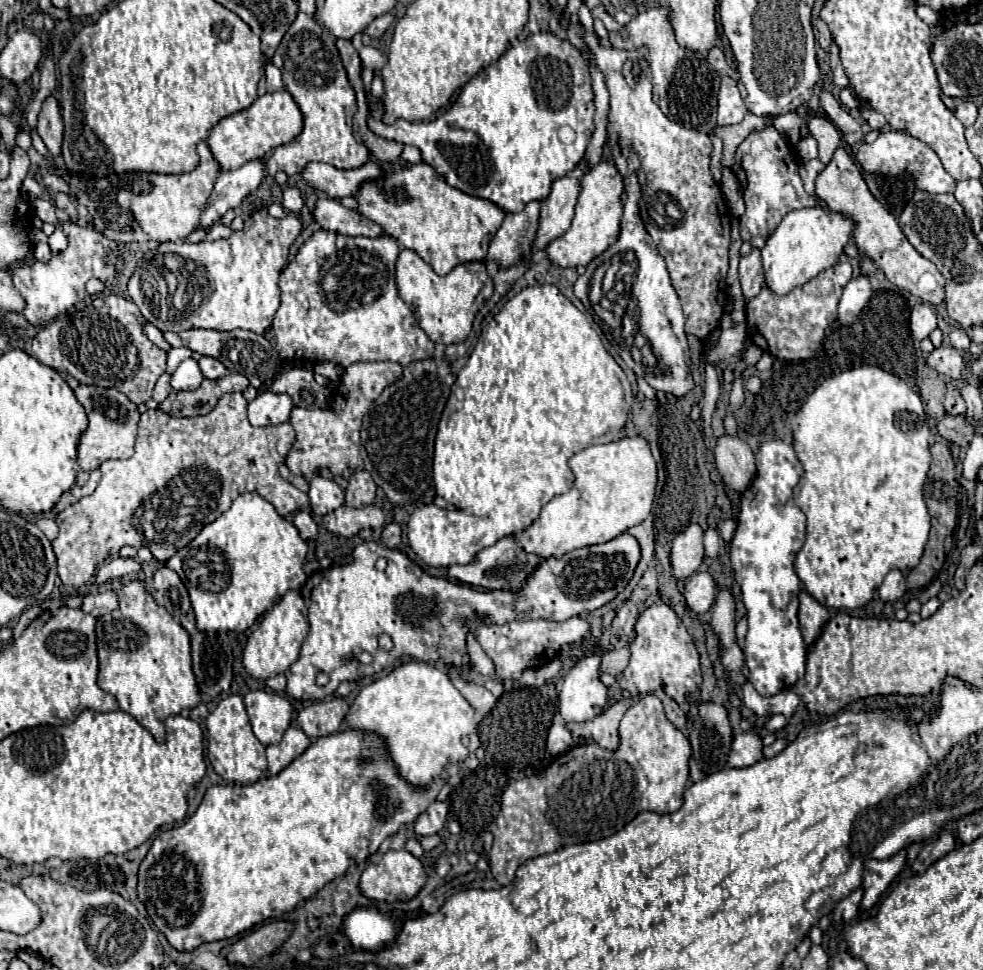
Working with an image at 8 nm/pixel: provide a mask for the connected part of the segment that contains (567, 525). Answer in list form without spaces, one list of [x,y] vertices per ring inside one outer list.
[[[623,437],[607,445],[587,447],[569,459],[569,467],[575,475],[573,487],[567,493],[553,497],[547,505],[543,505],[541,515],[527,529],[515,533],[515,539],[519,547],[525,549],[525,553],[535,553],[541,559],[549,559],[549,557],[559,559],[567,551],[597,545],[597,543],[607,543],[619,537],[629,527],[645,521],[647,515],[651,513],[653,499],[655,499],[655,485],[657,485],[657,465],[649,451],[649,443],[643,437]]]

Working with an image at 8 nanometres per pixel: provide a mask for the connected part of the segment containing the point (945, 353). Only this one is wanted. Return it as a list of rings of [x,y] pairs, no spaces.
[[[939,347],[939,349],[935,349],[929,355],[927,363],[929,363],[929,367],[937,369],[943,377],[951,377],[955,381],[963,381],[965,383],[965,379],[961,375],[965,363],[963,363],[963,355],[957,349],[953,349],[953,347]]]

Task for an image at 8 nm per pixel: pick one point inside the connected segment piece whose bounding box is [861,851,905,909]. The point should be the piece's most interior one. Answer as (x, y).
(878, 875)

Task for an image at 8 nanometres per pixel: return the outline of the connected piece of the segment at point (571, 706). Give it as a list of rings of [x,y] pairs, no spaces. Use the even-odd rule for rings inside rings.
[[[597,645],[595,651],[577,661],[563,679],[559,691],[559,711],[565,721],[585,721],[603,711],[607,705],[607,687],[601,683],[599,667],[605,647]]]

